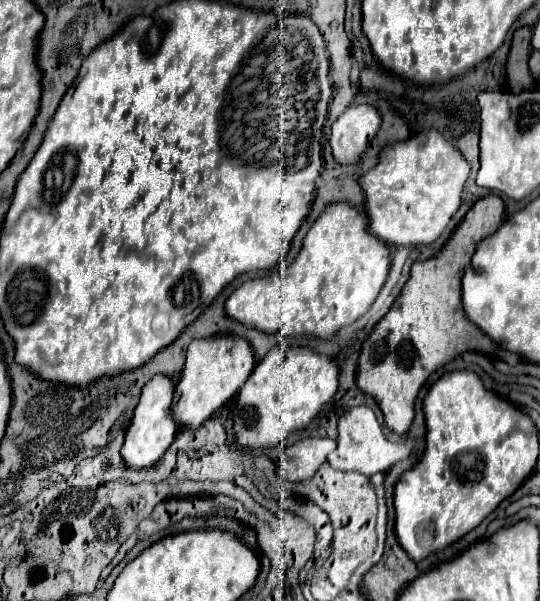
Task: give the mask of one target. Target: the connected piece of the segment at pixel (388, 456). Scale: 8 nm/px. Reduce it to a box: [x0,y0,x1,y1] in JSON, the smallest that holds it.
[328,406,412,476]

